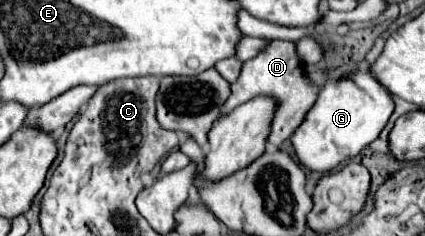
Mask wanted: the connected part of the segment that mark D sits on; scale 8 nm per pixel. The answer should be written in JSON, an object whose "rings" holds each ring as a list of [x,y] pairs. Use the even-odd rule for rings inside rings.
{"rings":[[[271,41],[265,45],[265,49],[261,49],[261,53],[257,53],[257,57],[245,61],[241,75],[237,77],[235,83],[231,83],[231,95],[229,101],[225,101],[225,105],[221,107],[221,115],[231,113],[237,105],[243,105],[245,101],[251,101],[253,97],[259,95],[277,99],[277,109],[271,121],[271,133],[267,137],[267,143],[281,147],[281,143],[289,139],[291,133],[297,129],[297,125],[303,121],[305,113],[309,111],[309,105],[313,105],[317,99],[317,87],[305,81],[305,71],[295,53],[295,43]]]}

